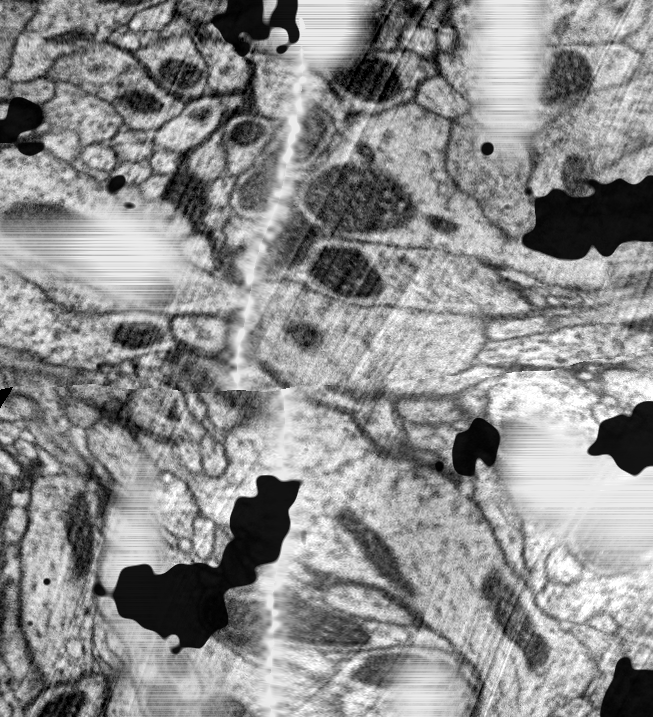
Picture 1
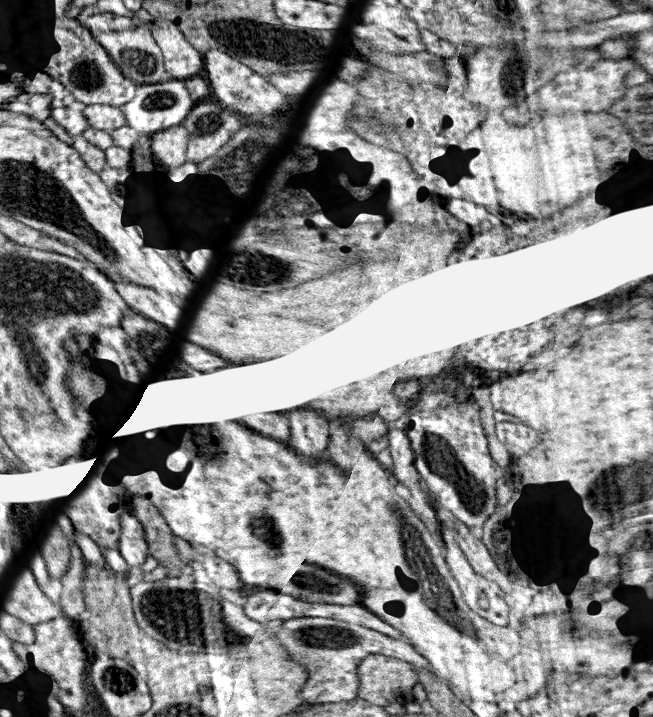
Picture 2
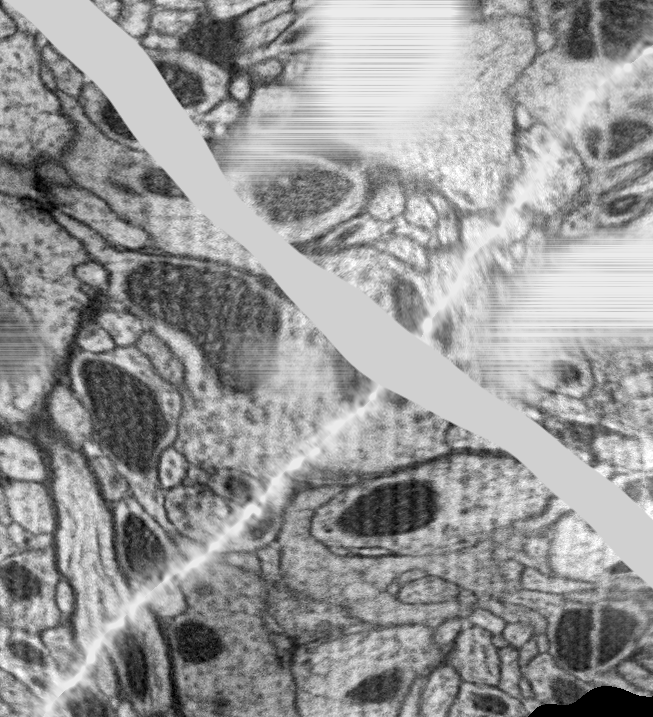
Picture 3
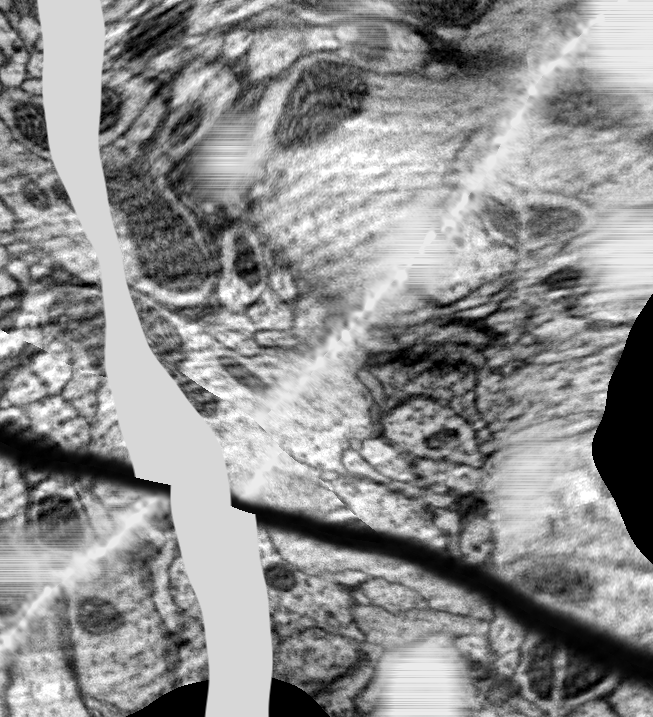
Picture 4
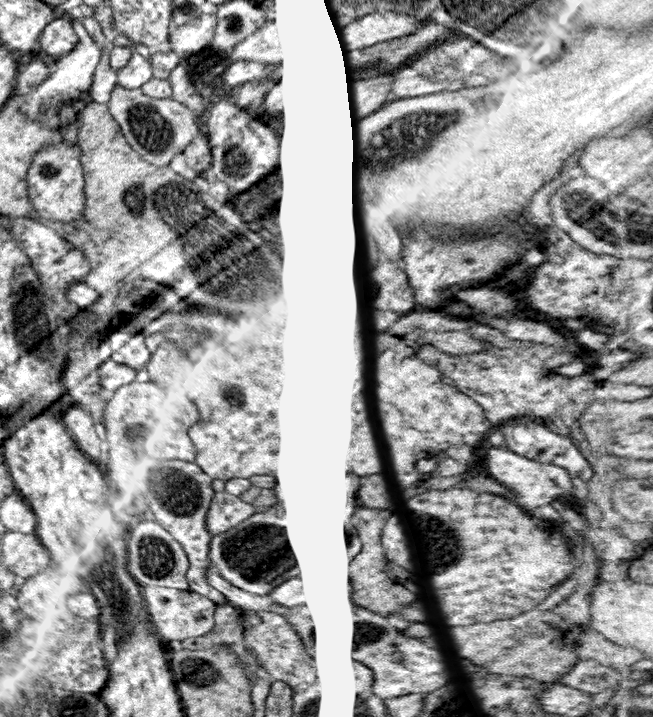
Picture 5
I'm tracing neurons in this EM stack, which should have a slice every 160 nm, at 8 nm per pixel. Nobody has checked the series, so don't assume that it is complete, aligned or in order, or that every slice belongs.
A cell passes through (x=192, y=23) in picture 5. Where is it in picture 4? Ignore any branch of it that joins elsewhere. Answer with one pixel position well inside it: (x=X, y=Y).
(x=133, y=4)

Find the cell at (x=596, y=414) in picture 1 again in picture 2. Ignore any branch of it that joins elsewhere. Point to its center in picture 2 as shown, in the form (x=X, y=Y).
(x=518, y=439)

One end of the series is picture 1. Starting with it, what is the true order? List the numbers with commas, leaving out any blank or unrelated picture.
1, 2, 3, 4, 5

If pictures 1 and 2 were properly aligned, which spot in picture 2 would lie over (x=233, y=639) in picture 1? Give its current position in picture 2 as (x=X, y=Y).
(x=176, y=639)

